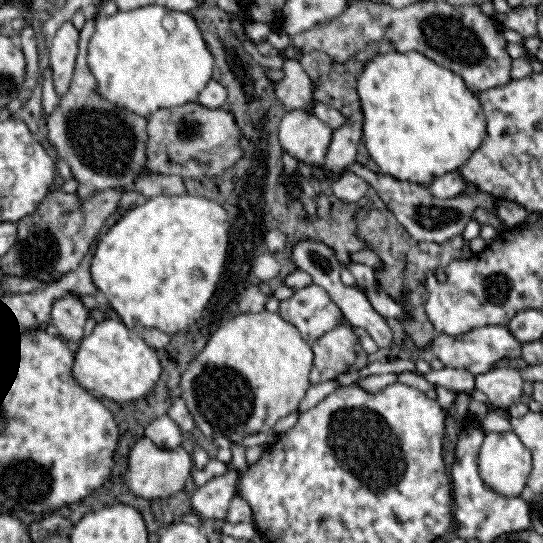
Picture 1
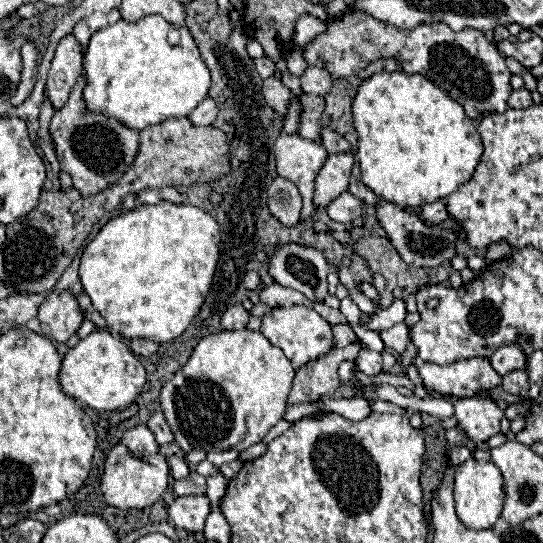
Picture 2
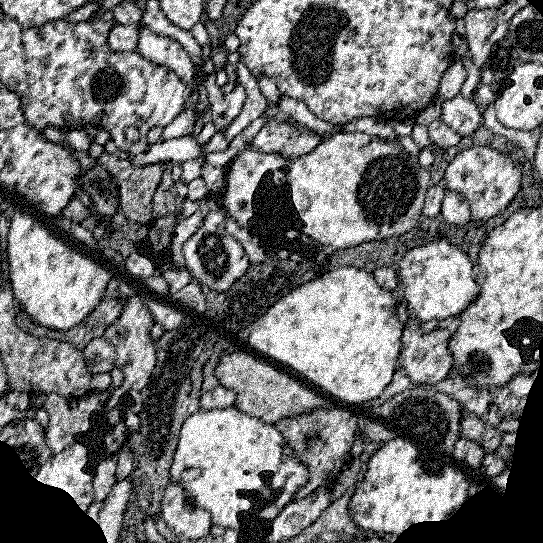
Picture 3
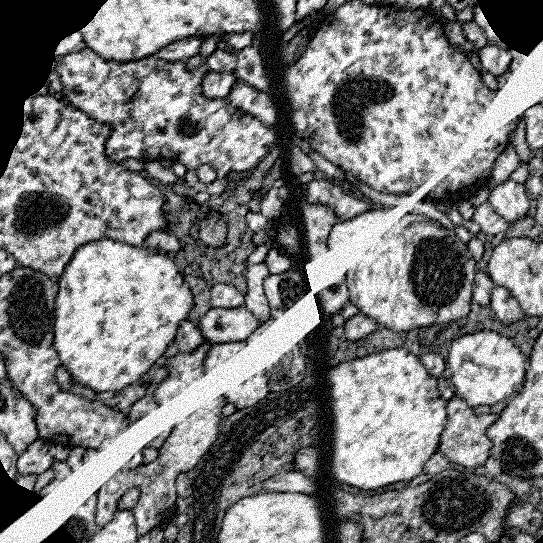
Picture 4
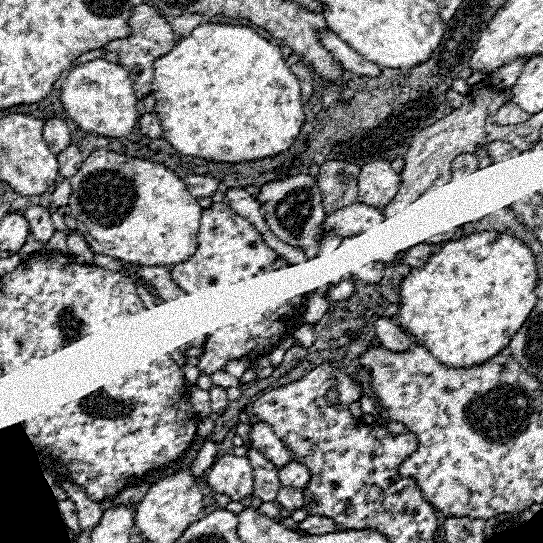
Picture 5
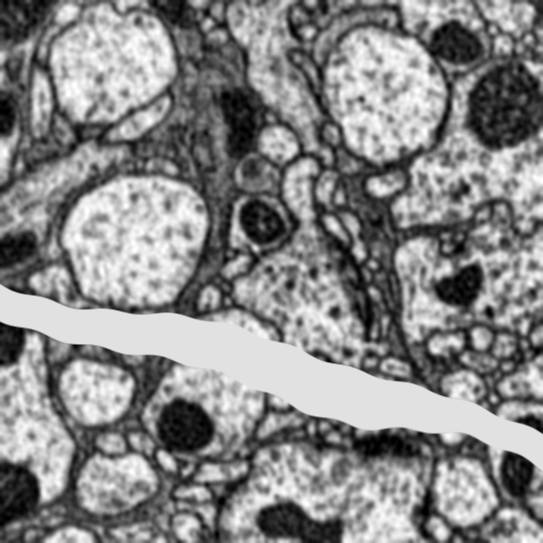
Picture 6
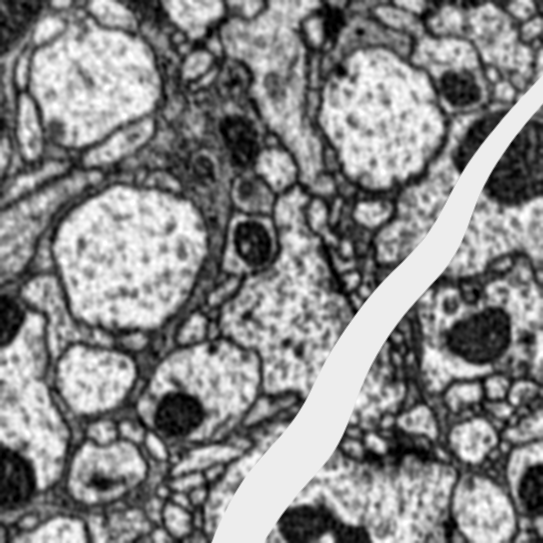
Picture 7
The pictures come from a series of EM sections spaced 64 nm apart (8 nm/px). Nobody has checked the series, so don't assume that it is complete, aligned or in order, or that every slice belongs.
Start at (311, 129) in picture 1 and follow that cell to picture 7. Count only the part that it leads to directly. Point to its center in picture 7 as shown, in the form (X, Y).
(278, 168)

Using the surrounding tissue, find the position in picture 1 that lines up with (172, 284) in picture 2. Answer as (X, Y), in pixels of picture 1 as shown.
(183, 273)

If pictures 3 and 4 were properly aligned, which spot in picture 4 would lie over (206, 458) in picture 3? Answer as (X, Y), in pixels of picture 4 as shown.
(254, 542)

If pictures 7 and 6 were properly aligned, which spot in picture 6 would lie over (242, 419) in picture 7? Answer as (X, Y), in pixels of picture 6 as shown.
(249, 438)

